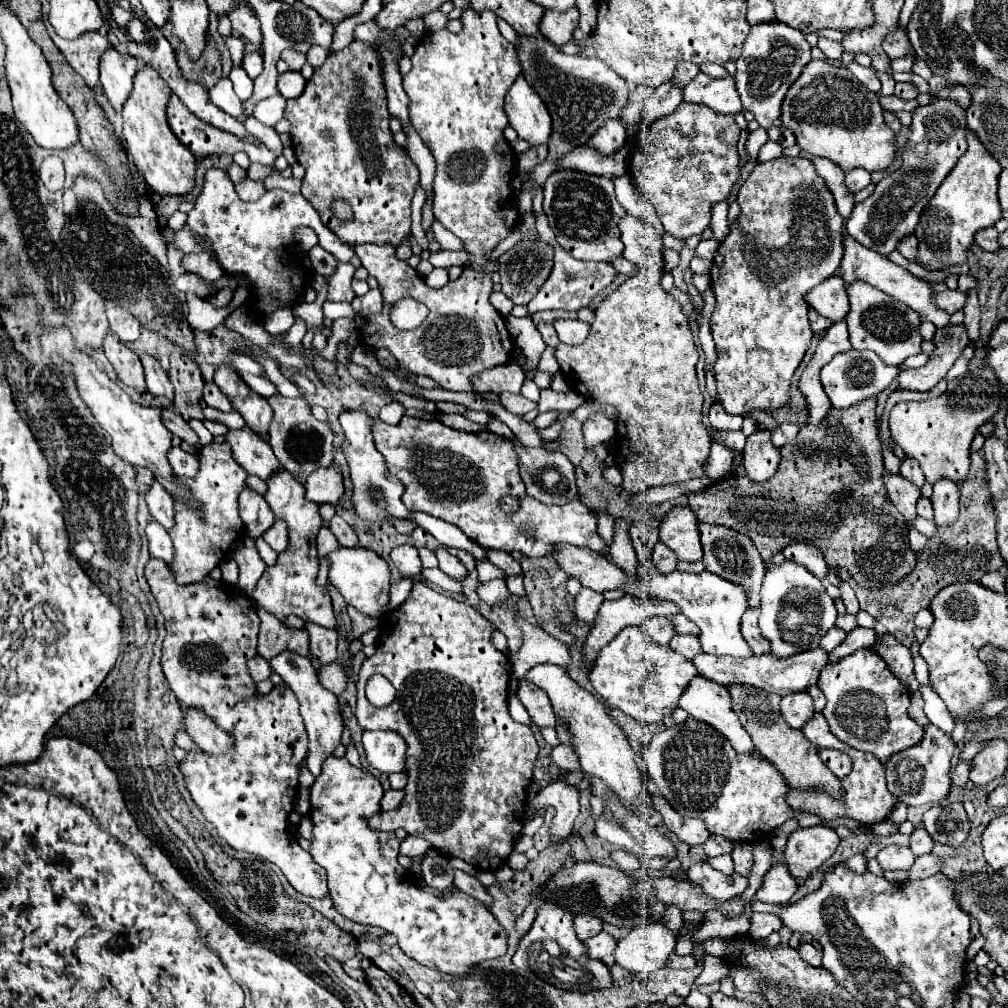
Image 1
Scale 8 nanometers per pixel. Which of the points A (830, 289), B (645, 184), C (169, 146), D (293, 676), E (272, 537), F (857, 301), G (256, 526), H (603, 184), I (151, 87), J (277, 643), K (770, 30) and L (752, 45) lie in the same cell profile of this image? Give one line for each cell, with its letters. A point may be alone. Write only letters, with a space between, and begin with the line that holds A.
A
B
C I
D
E
F
G
H
J
K L

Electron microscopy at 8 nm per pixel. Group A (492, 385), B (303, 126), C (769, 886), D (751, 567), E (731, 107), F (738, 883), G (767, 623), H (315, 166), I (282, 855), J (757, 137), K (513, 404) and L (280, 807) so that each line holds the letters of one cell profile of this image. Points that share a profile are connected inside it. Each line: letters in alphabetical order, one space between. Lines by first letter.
A
B H
C
D
E
F
G
I L
J
K

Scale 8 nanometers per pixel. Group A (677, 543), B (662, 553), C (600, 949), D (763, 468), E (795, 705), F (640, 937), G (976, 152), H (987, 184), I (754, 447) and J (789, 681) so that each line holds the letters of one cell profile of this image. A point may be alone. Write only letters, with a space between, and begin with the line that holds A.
A
B
C
D I
E
F
G H
J

